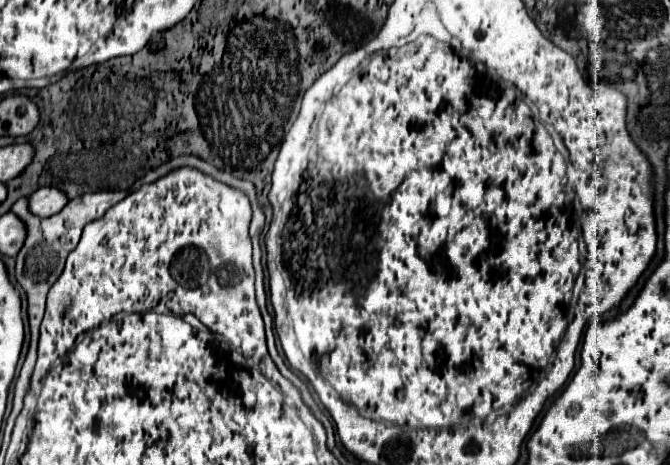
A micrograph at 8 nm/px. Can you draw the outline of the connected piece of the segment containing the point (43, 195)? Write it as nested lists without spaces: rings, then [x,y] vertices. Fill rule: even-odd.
[[[41,187],[37,189],[31,199],[29,199],[29,207],[35,215],[39,217],[47,217],[47,215],[55,215],[59,213],[65,205],[67,205],[67,195],[61,193],[61,189],[55,187]]]

